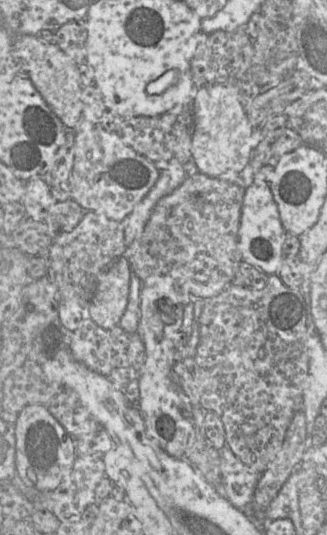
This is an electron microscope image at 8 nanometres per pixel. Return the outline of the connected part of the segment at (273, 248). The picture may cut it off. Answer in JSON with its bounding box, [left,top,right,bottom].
[238,179,286,275]

